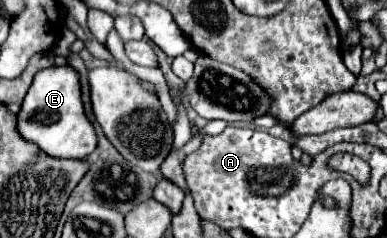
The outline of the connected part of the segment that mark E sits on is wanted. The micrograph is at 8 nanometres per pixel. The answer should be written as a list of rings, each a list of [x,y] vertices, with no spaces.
[[[52,66],[34,76],[34,82],[18,112],[18,134],[34,142],[52,158],[78,158],[84,160],[96,148],[96,132],[84,116],[80,100],[80,80],[74,68]]]

